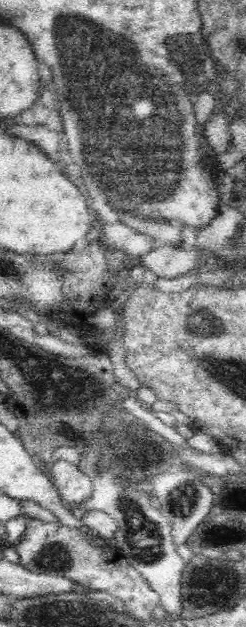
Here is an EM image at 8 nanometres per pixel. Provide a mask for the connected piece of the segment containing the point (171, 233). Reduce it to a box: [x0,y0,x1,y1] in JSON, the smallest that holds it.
[109,202,184,249]

